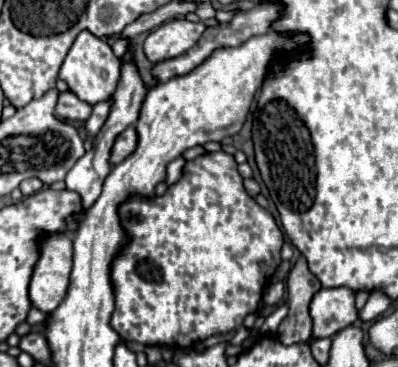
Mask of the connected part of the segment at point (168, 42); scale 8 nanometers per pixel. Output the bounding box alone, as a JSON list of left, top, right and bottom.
[143,18,205,64]

